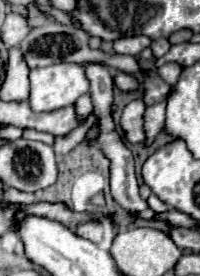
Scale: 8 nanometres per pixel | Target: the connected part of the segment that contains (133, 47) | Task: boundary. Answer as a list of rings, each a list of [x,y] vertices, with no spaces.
[[[122,37],[114,41],[114,51],[120,55],[140,55],[142,49],[150,47],[152,39],[148,37]]]

